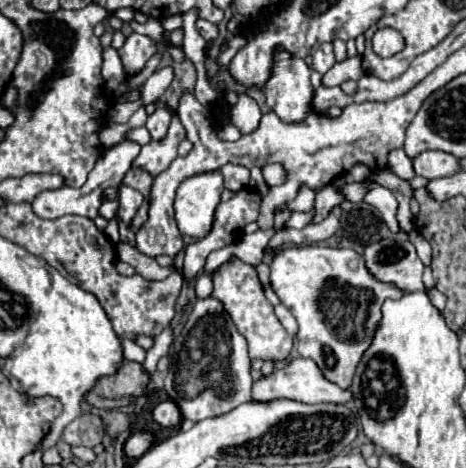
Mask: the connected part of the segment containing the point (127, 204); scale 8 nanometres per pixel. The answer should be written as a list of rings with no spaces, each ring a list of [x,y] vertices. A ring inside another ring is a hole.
[[[123,187],[119,191],[119,211],[117,211],[117,219],[123,221],[125,225],[131,223],[131,219],[135,217],[137,209],[143,203],[143,195],[137,189],[131,187]]]

